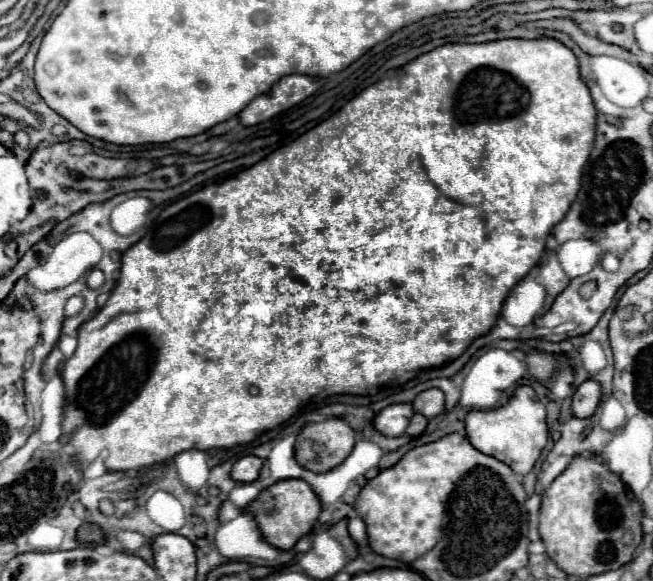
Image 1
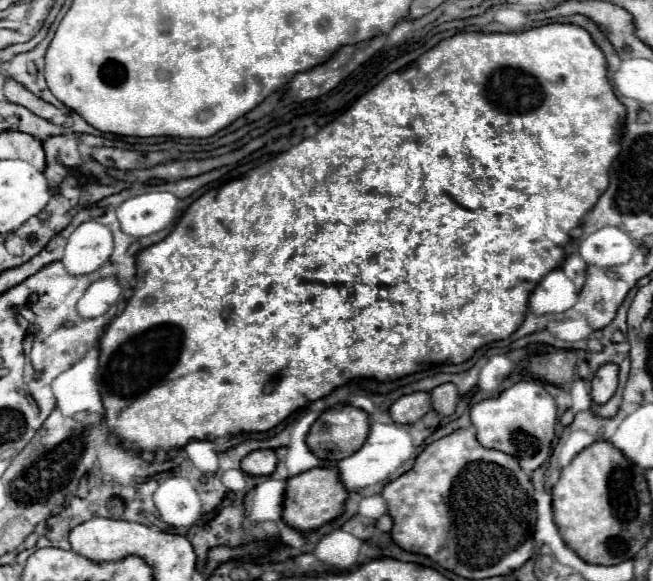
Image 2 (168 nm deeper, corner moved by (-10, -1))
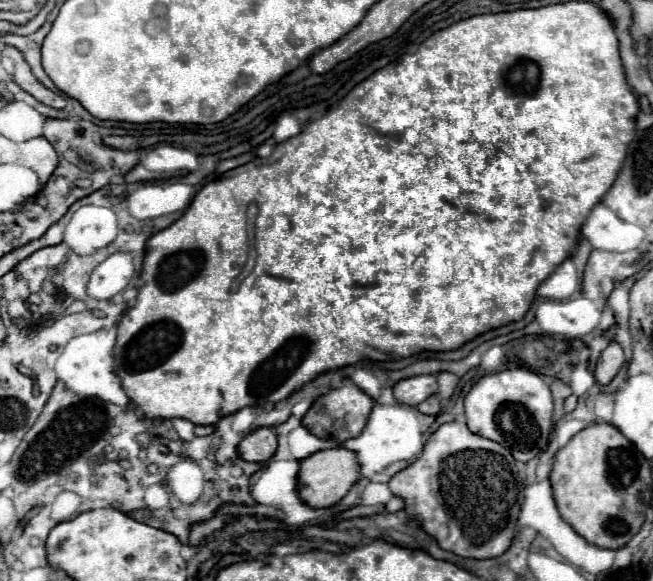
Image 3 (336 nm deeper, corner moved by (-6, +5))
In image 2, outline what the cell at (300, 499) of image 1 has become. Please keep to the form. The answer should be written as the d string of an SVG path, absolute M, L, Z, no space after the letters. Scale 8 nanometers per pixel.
M312 468L308 472L302 472L298 476L292 476L286 480L286 492L284 492L284 510L282 510L282 520L298 530L300 534L308 534L322 524L334 520L336 516L342 514L342 504L346 500L348 492L338 480L336 470L330 468Z

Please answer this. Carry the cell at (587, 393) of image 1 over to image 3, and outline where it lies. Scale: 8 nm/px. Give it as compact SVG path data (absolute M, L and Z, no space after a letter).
M610 342L608 348L600 354L600 360L594 370L598 384L608 384L616 376L622 364L624 364L624 350L620 348L618 342Z

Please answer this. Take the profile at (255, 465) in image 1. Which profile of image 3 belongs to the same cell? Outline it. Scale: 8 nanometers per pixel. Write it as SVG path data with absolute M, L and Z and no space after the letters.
M270 426L252 430L238 444L238 452L248 462L268 462L276 452L276 432Z

